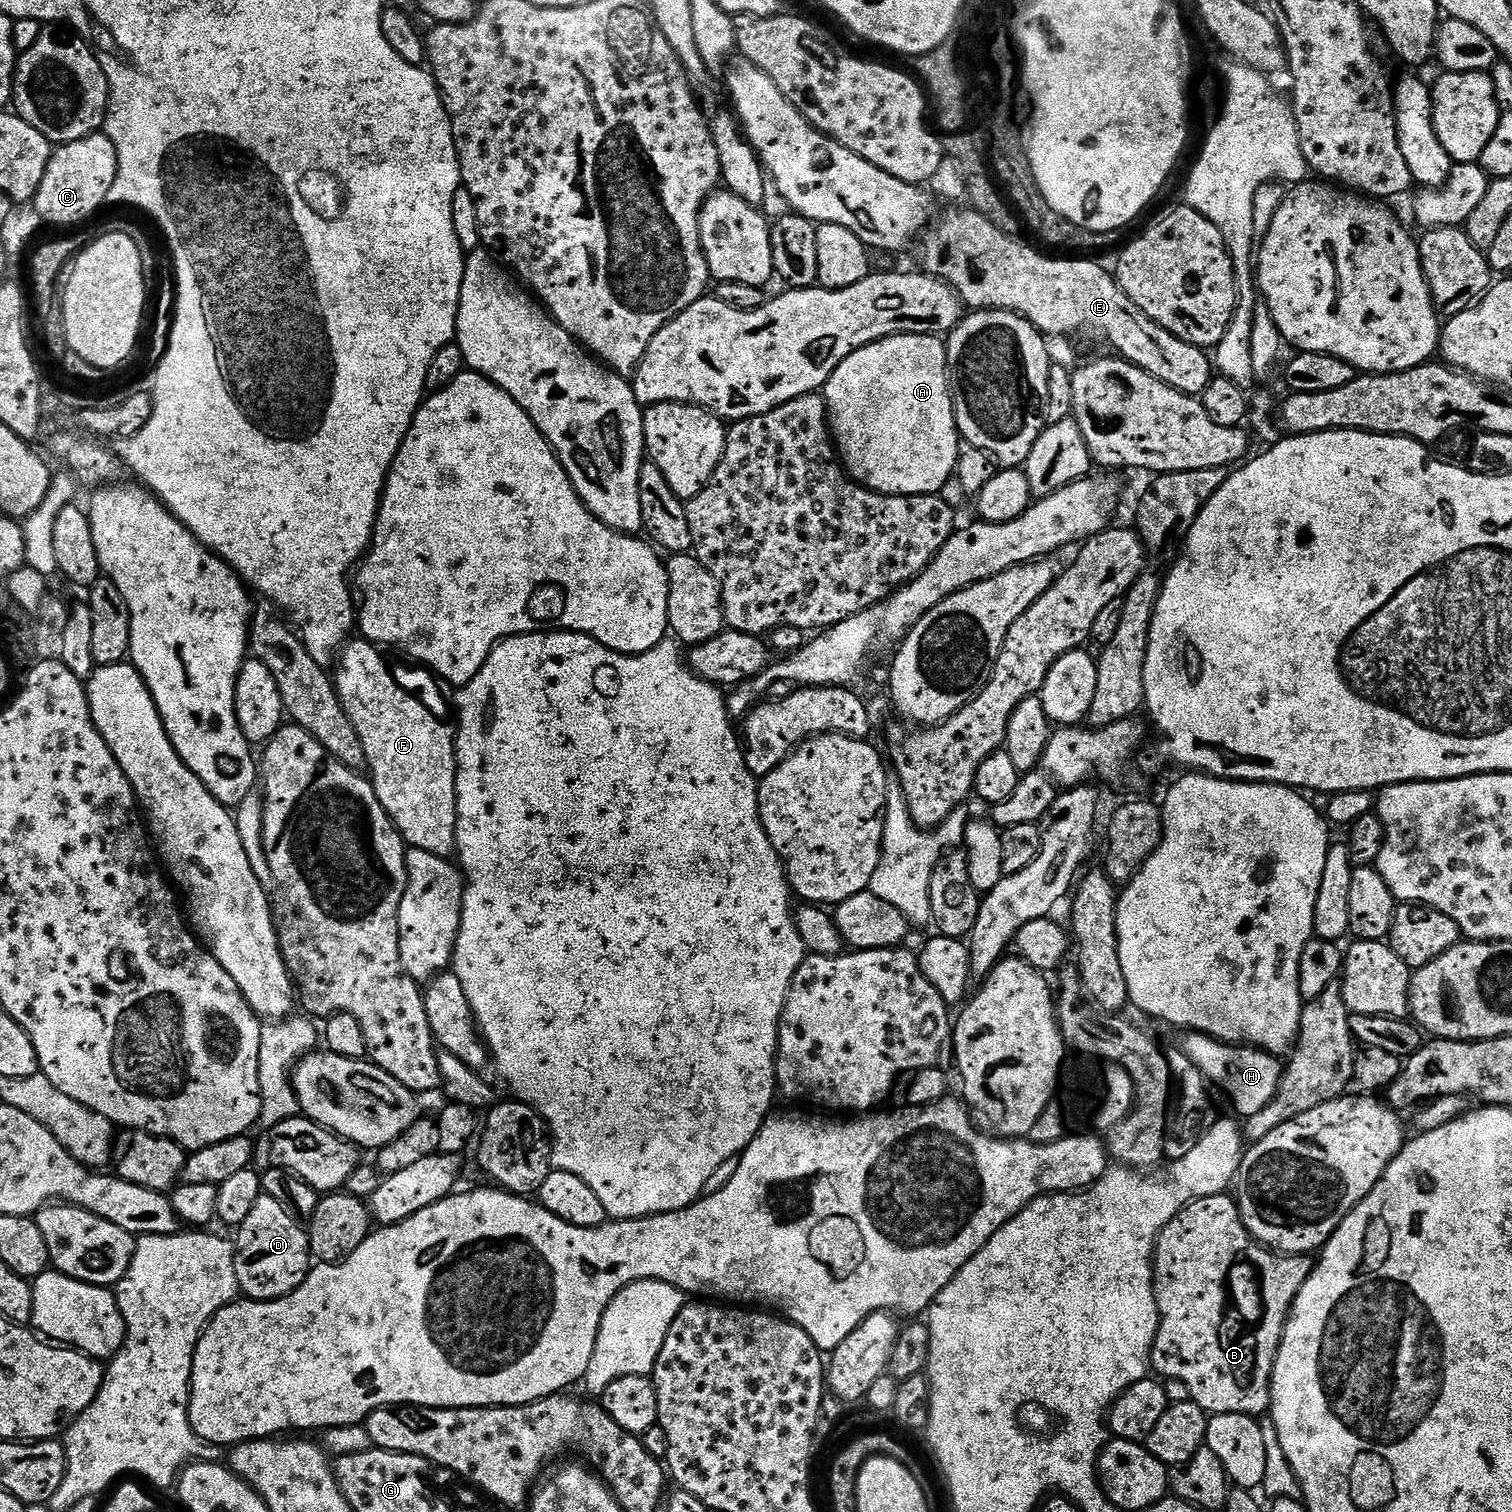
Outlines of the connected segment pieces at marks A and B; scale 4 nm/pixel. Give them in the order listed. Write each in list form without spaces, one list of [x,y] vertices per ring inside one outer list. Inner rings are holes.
[[[887,336],[884,340],[875,340],[857,352],[852,352],[830,374],[822,389],[824,405],[828,408],[828,427],[836,449],[837,457],[847,475],[857,484],[882,492],[885,496],[930,496],[939,493],[940,487],[953,479],[958,450],[962,443],[960,431],[956,429],[956,415],[952,409],[952,395],[948,393],[948,350],[945,341],[938,336]]]
[[[1221,1194],[1191,1200],[1156,1237],[1156,1250],[1152,1257],[1152,1284],[1156,1288],[1160,1325],[1152,1347],[1151,1367],[1155,1371],[1157,1368],[1161,1372],[1161,1374],[1159,1373],[1161,1377],[1181,1379],[1186,1384],[1192,1403],[1197,1404],[1204,1412],[1209,1414],[1233,1412],[1234,1414],[1246,1414],[1257,1418],[1263,1417],[1263,1412],[1265,1415],[1272,1403],[1272,1371],[1274,1370],[1276,1355],[1280,1349],[1284,1323],[1288,1321],[1288,1312],[1292,1309],[1296,1295],[1300,1293],[1300,1287],[1304,1285],[1309,1274],[1310,1264],[1307,1264],[1304,1260],[1307,1259],[1303,1255],[1281,1254],[1272,1251],[1271,1248],[1264,1247],[1263,1244],[1259,1244],[1246,1230],[1246,1226],[1240,1217],[1240,1207],[1231,1195]]]

